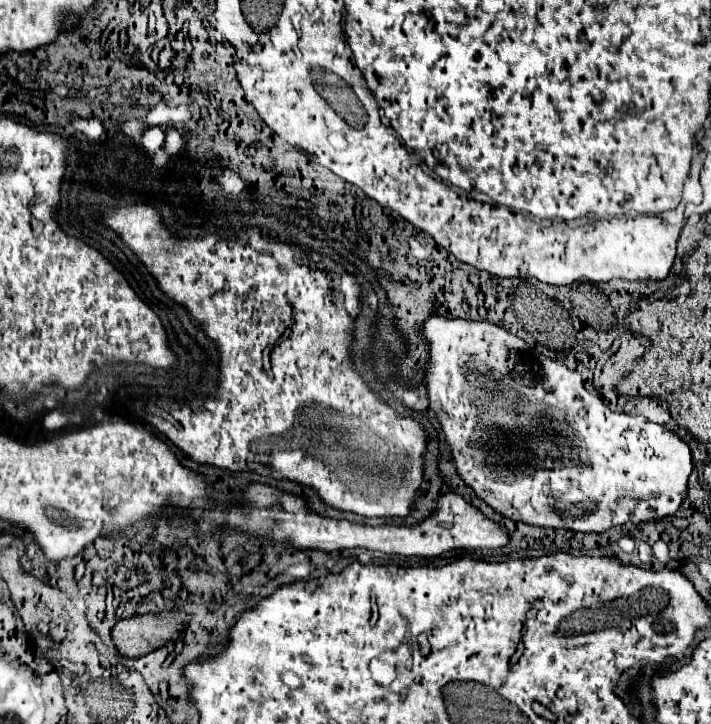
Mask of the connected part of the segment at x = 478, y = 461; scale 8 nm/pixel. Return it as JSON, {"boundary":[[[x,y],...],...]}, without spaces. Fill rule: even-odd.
{"boundary":[[[430,300],[430,316],[422,322],[424,326],[424,342],[428,344],[428,364],[424,366],[422,382],[430,398],[430,408],[436,412],[438,422],[444,432],[446,446],[454,454],[454,464],[458,476],[476,492],[478,498],[482,498],[490,508],[500,512],[502,516],[514,520],[514,522],[524,522],[532,526],[542,526],[542,528],[568,528],[568,530],[580,530],[580,532],[604,532],[612,526],[620,526],[626,522],[640,524],[644,520],[658,520],[664,516],[674,514],[684,496],[686,496],[686,482],[692,472],[692,456],[690,448],[686,442],[682,442],[676,434],[670,430],[648,422],[644,416],[628,416],[622,412],[612,412],[596,394],[590,394],[584,388],[582,378],[566,368],[562,362],[548,360],[546,356],[530,350],[526,342],[504,328],[486,322],[486,320],[464,320],[464,318],[446,318],[438,312],[438,300]]]}

